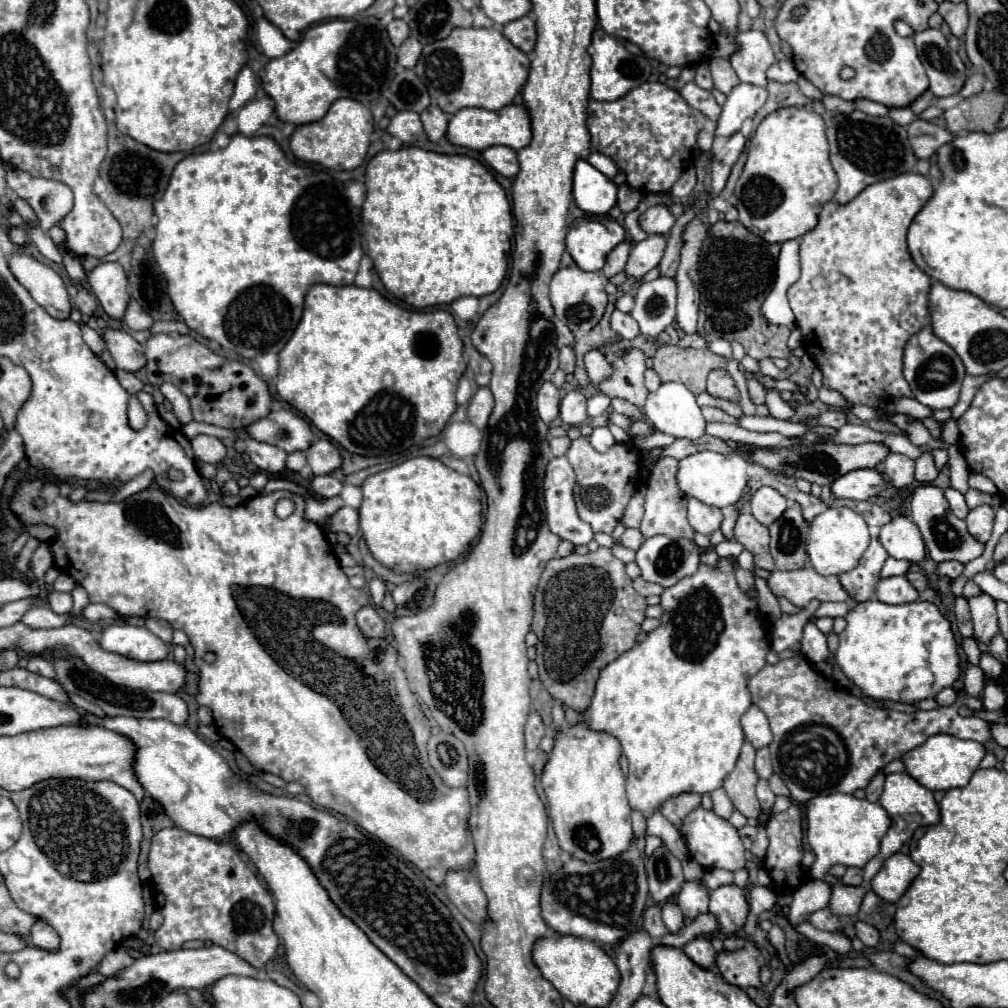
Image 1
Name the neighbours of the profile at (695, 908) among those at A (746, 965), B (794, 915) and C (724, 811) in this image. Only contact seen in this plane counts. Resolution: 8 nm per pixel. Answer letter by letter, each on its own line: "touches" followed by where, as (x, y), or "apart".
A: apart
B: apart
C: apart

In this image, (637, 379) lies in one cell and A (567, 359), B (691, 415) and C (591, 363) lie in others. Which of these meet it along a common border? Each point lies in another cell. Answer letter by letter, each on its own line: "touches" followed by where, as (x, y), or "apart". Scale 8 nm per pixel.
A: apart
B: touches (645, 399)
C: touches (610, 375)

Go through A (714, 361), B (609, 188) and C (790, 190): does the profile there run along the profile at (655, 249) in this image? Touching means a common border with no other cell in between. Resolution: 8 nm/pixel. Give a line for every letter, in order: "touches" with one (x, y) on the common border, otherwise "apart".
A: apart
B: apart
C: apart

